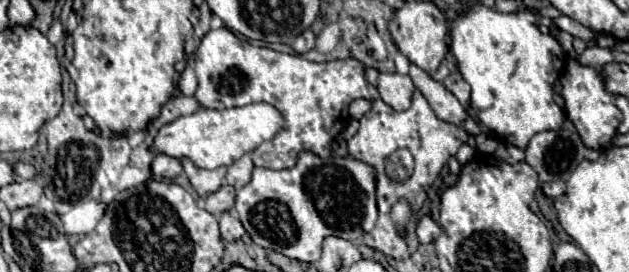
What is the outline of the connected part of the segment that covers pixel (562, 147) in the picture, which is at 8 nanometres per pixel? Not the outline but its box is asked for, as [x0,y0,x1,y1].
[525,130,599,182]

